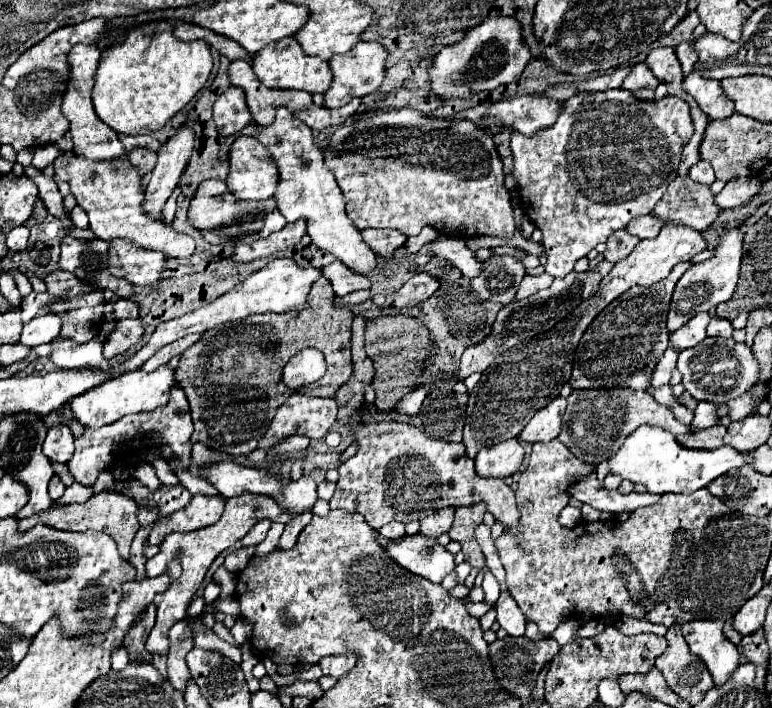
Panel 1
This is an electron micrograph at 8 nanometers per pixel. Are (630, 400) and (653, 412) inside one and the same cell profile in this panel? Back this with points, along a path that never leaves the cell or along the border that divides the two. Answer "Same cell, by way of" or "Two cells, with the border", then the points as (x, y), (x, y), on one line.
Same cell, by way of (641, 411)

